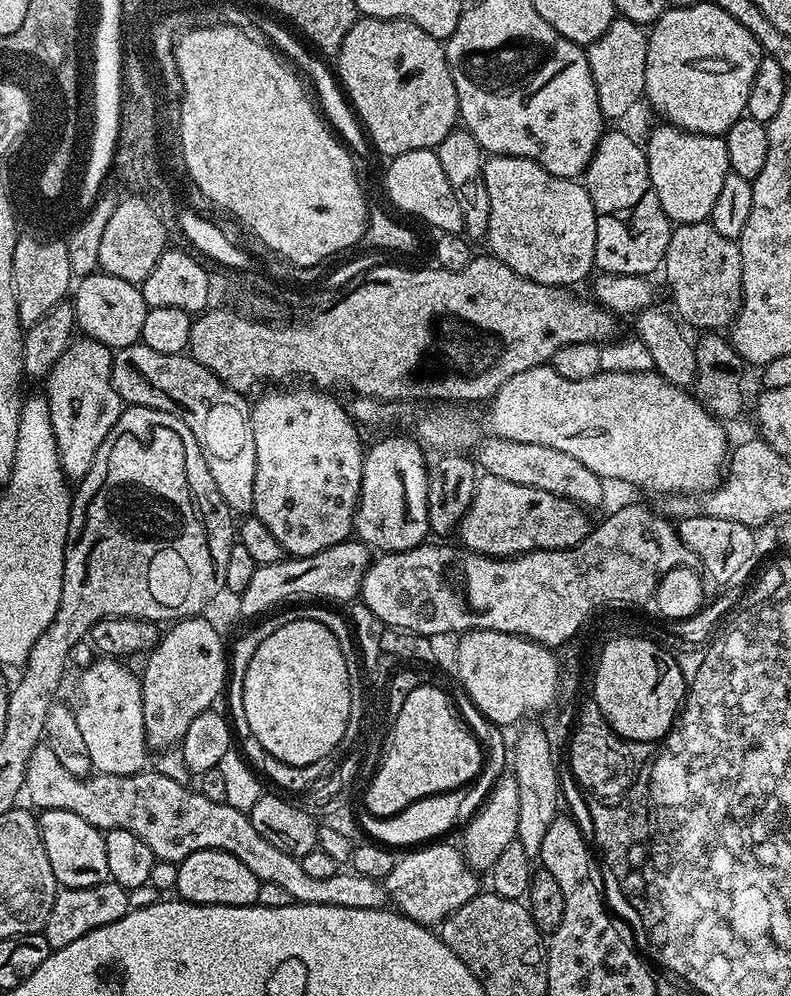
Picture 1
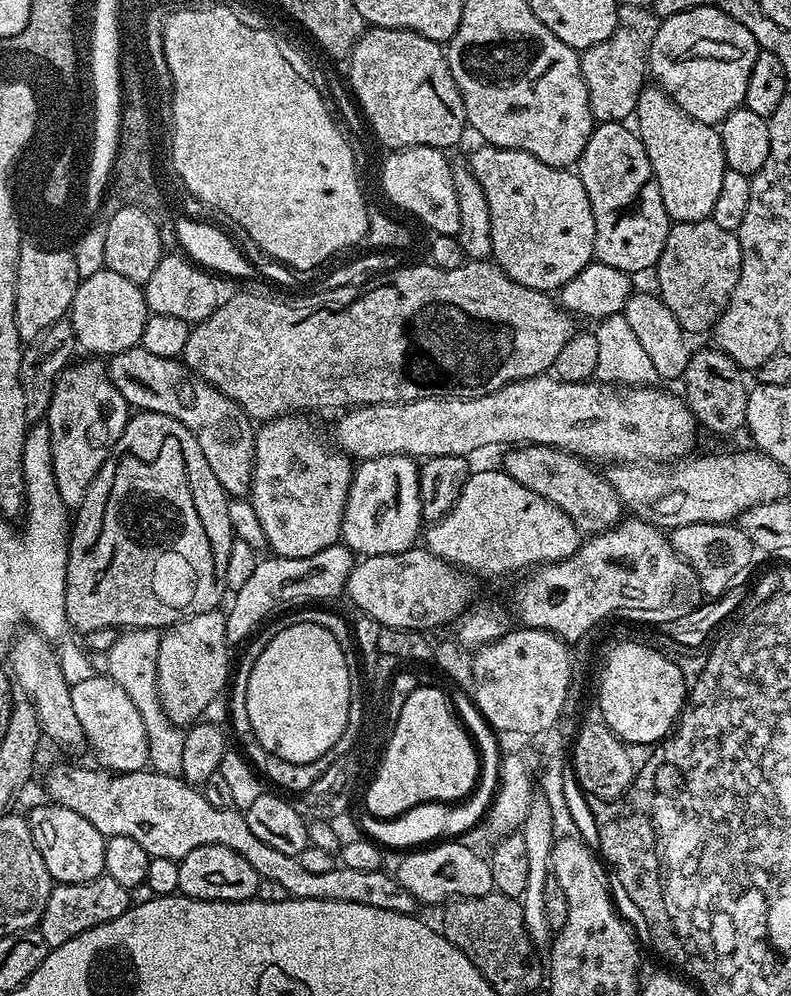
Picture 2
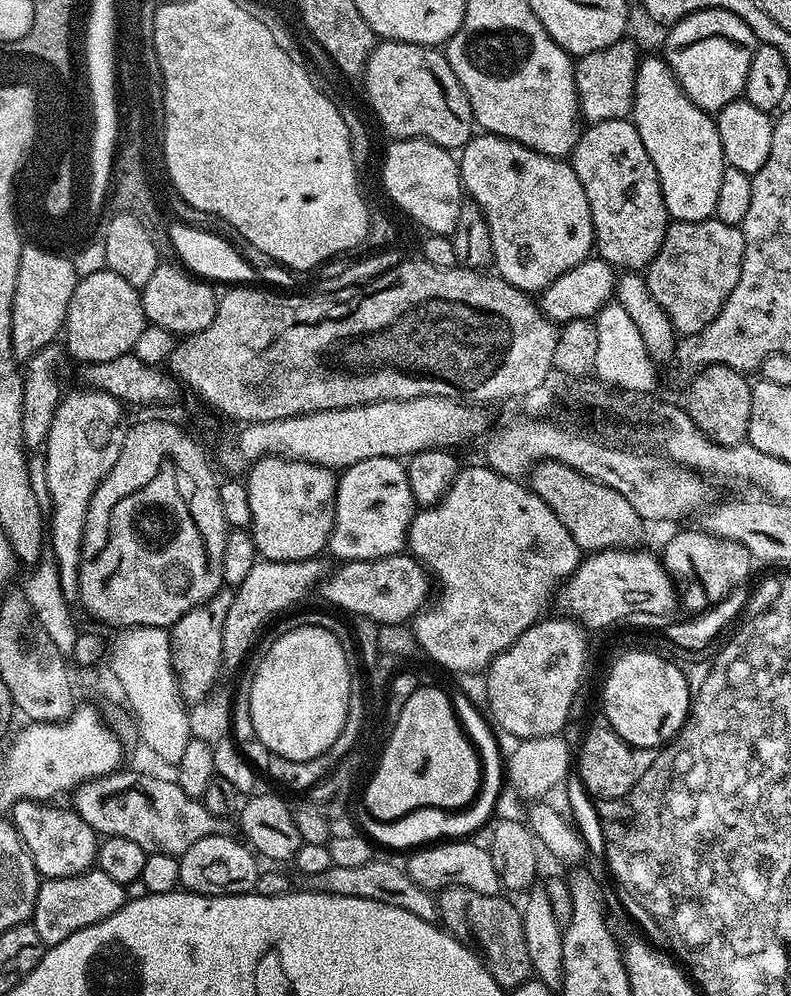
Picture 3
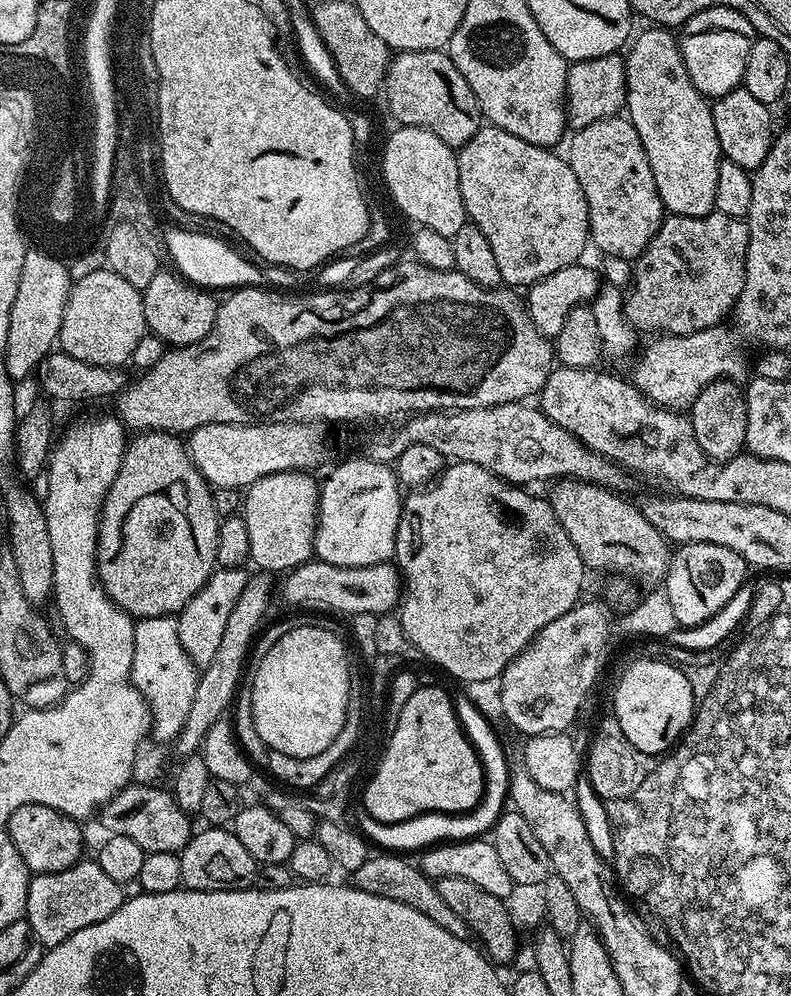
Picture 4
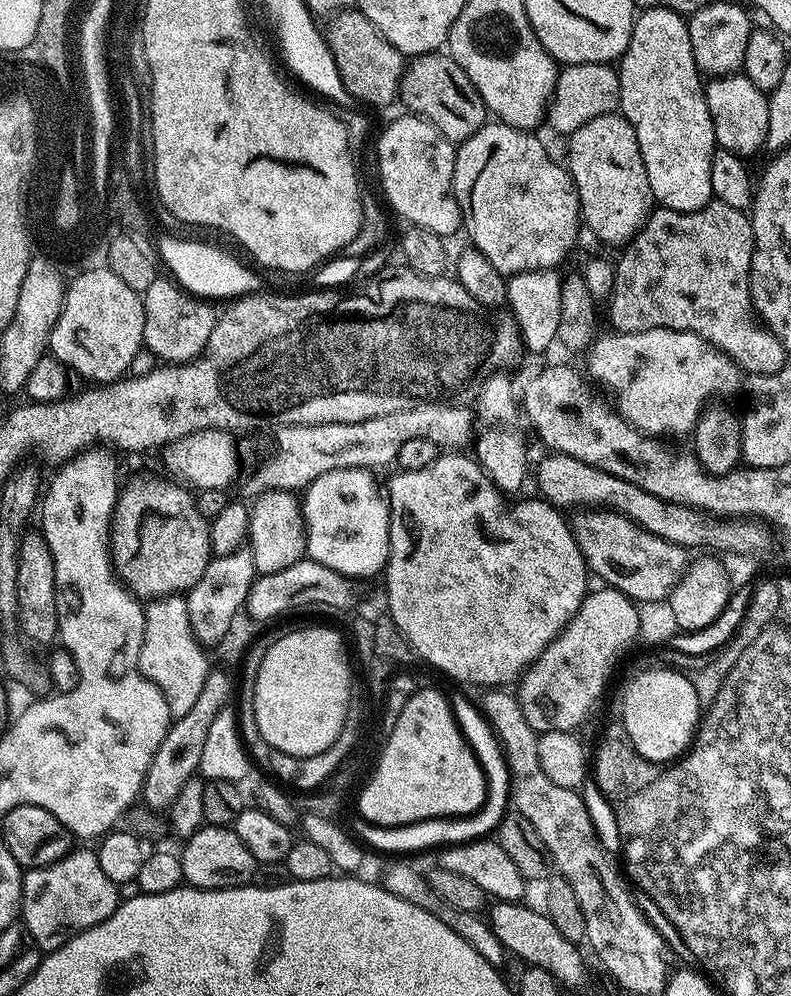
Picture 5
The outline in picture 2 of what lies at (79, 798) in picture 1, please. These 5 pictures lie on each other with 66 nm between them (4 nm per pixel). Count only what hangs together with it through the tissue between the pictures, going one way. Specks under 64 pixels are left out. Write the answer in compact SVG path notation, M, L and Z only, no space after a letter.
M56 768L48 776L47 799L54 804L66 806L66 810L74 810L74 814L82 814L94 830L98 830L106 838L109 836L125 836L134 838L142 850L152 858L170 858L179 862L190 854L190 850L198 850L198 846L226 846L226 850L234 850L234 854L242 854L250 866L258 873L261 880L282 882L286 886L286 894L293 900L329 900L330 902L358 902L362 906L374 906L378 910L394 910L398 914L413 915L417 911L418 902L406 886L396 880L388 870L350 870L338 866L334 870L325 870L323 874L314 874L305 870L299 856L282 854L282 850L274 850L274 846L266 846L262 838L254 838L250 826L246 826L243 811L235 807L219 808L206 802L203 791L199 787L187 784L180 776L167 776L161 772L143 770L134 773L120 773L94 768Z

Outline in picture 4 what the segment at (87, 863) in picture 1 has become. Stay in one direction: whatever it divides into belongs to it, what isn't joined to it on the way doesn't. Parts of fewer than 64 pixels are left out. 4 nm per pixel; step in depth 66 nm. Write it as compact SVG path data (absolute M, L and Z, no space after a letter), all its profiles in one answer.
M41 804L18 806L18 810L10 814L6 825L8 837L14 846L18 846L18 854L22 854L22 862L26 862L32 874L61 872L77 864L85 855L84 836L80 828L81 825L66 814Z

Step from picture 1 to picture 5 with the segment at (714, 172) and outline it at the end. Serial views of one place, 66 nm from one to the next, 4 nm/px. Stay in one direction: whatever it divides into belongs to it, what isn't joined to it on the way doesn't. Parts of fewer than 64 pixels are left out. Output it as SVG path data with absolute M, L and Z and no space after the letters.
M669 8L643 9L636 17L630 42L618 61L618 71L618 112L634 126L653 201L675 212L704 208L713 199L710 162L718 145L704 97L706 84L690 42L688 20Z

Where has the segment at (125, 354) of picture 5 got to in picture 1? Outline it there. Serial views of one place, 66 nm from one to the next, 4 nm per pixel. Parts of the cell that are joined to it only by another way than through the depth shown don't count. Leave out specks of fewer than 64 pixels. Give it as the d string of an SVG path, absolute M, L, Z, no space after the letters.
M97 270L90 276L79 277L74 288L74 296L75 292L76 322L79 331L87 339L102 342L113 350L125 348L139 341L142 322L146 322L149 306L142 298L137 285Z

